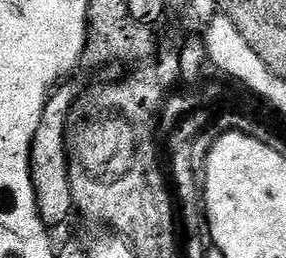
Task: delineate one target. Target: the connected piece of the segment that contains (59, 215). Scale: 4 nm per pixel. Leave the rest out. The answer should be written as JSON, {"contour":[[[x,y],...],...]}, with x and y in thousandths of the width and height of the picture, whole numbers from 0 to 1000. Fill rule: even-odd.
{"contour":[[[245,314],[220,318],[178,364],[154,422],[154,453],[140,453],[140,488],[126,496],[126,531],[112,547],[105,581],[105,667],[126,748],[126,795],[140,841],[175,888],[192,888],[189,880],[210,876],[213,864],[238,860],[245,829],[255,837],[266,818],[259,752],[245,729],[245,624],[224,609],[224,543],[245,426],[276,380],[280,353],[269,353]]]}

